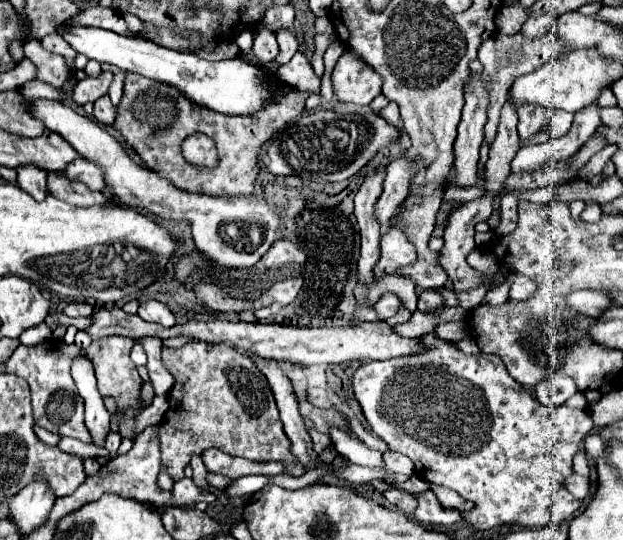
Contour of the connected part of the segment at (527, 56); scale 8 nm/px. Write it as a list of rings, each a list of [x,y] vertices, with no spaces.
[[[498,33],[496,39],[490,37],[488,41],[482,43],[478,55],[480,55],[482,65],[484,65],[482,77],[489,93],[488,121],[484,125],[484,143],[492,145],[494,139],[496,139],[496,127],[498,127],[498,121],[500,121],[500,109],[502,109],[504,101],[508,99],[508,89],[514,83],[514,79],[518,79],[524,73],[530,73],[530,71],[538,69],[548,59],[558,57],[564,51],[564,47],[566,45],[562,43],[560,35],[556,35],[556,33],[548,33],[548,35],[540,37],[540,39],[528,39],[522,33],[516,33],[516,35]]]

